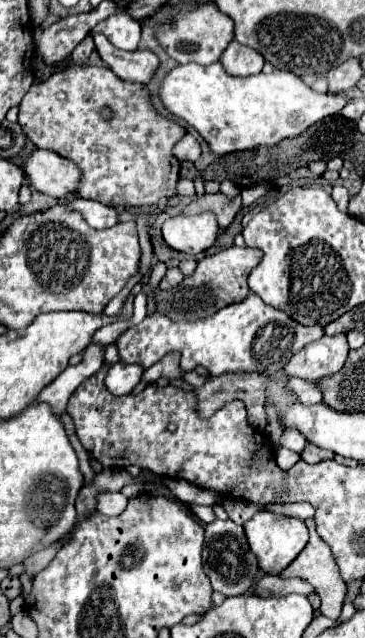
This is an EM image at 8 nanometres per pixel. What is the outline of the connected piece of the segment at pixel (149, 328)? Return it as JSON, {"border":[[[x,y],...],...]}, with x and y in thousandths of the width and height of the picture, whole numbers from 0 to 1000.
{"border":[[[682,459],[677,469],[666,469],[660,475],[644,478],[622,478],[605,487],[595,487],[589,494],[556,500],[556,503],[485,503],[474,506],[468,500],[458,500],[441,491],[419,491],[408,494],[386,509],[348,516],[326,531],[321,531],[321,547],[332,556],[337,569],[386,569],[397,578],[414,575],[419,569],[430,569],[447,556],[468,553],[468,550],[490,550],[496,553],[496,578],[501,582],[529,582],[540,572],[556,572],[584,591],[611,588],[611,585],[638,585],[638,582],[704,582],[704,585],[732,585],[732,588],[753,588],[759,582],[770,582],[781,575],[781,569],[841,538],[868,534],[885,528],[885,513],[852,509],[819,509],[814,503],[803,503],[786,491],[737,481],[732,475],[715,472],[715,466],[704,466],[699,459]]]}

